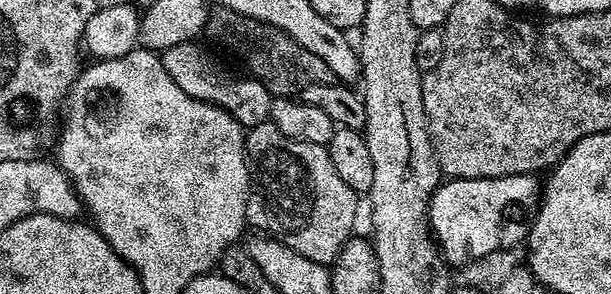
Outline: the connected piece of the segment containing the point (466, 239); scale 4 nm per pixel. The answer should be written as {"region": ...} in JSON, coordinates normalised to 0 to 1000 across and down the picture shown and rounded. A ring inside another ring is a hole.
{"region":[[[877,592],[809,609],[736,605],[723,619],[702,673],[702,769],[730,898],[761,901],[812,850],[858,830],[885,701],[887,660],[889,622]]]}

